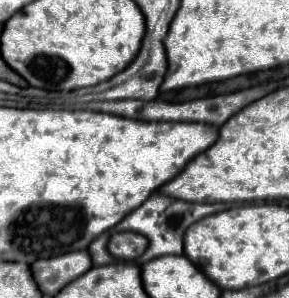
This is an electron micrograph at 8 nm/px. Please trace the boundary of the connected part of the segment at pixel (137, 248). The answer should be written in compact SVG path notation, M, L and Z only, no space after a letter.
M113 233L109 239L109 253L117 259L137 259L147 249L147 239L141 233Z

